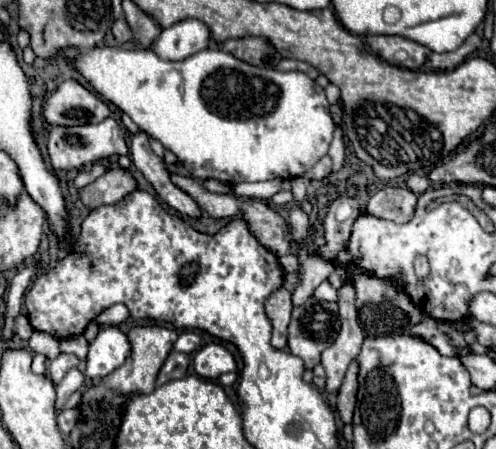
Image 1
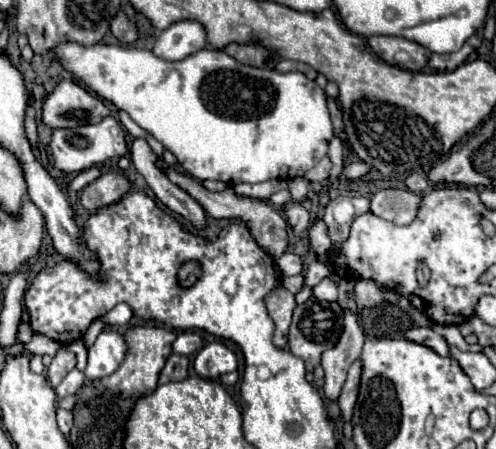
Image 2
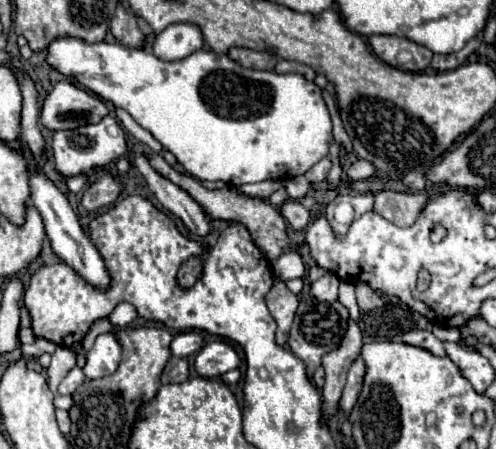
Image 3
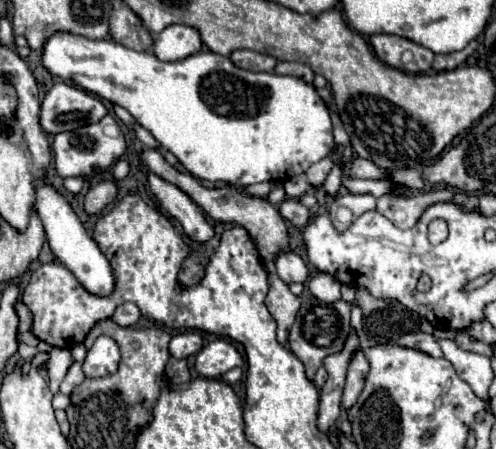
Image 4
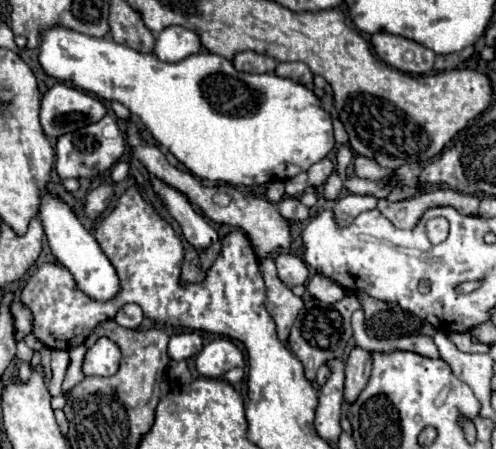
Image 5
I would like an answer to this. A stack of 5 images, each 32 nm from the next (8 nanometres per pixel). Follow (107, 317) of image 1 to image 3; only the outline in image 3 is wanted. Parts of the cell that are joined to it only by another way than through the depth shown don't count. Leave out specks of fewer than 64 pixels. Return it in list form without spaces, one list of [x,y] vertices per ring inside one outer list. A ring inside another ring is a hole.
[[[118,304],[114,308],[114,312],[108,316],[108,320],[114,324],[114,326],[128,326],[132,320],[138,318],[138,312],[132,304]]]

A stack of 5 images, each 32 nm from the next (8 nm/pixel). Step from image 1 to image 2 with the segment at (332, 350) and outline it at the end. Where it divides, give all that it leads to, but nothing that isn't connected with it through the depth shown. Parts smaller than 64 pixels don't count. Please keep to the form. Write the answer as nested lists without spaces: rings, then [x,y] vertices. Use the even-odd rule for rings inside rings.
[[[350,310],[344,314],[344,332],[336,344],[336,348],[326,350],[322,354],[322,368],[326,372],[326,384],[324,384],[324,396],[326,400],[338,400],[340,390],[346,380],[346,372],[354,360],[360,358],[364,344],[364,334],[358,326],[356,316],[352,316]]]

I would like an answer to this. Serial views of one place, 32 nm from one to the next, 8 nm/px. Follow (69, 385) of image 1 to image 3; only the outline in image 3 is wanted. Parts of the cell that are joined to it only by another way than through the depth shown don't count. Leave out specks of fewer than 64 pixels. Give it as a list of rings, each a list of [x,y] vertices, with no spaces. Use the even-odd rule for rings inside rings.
[[[74,366],[74,368],[68,372],[68,376],[62,380],[58,392],[60,392],[60,394],[74,394],[74,390],[76,390],[84,380],[86,380],[84,372],[82,372],[78,366]]]

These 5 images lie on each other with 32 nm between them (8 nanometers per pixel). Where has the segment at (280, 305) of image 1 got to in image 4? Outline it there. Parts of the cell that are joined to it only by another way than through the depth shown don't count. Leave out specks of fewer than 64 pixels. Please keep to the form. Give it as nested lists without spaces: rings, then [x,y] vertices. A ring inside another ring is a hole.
[[[272,260],[264,262],[264,270],[268,272],[268,296],[266,296],[266,308],[270,310],[272,318],[278,324],[278,342],[286,344],[288,330],[296,318],[296,312],[300,310],[300,298],[290,292],[290,288],[276,276],[276,268]]]

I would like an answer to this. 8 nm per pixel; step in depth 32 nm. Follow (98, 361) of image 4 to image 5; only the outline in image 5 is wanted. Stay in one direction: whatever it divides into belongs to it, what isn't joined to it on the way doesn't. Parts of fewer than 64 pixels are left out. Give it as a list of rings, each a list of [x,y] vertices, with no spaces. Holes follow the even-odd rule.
[[[100,338],[92,348],[88,348],[82,370],[86,376],[114,376],[118,372],[120,358],[120,348],[112,340]]]

